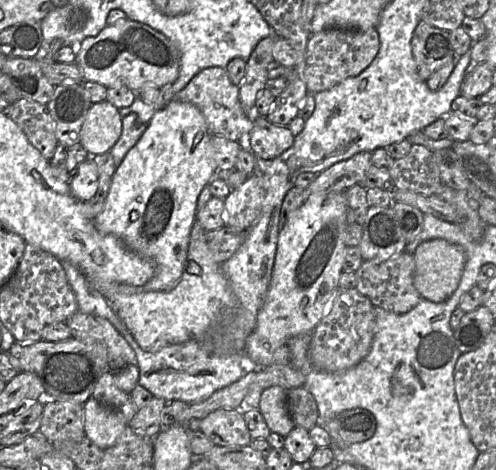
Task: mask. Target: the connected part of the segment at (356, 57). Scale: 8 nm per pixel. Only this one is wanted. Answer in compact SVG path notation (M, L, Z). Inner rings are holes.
M328 28L310 36L306 50L304 80L309 94L328 90L345 79L364 71L375 59L380 48L376 28L357 30L350 28Z

